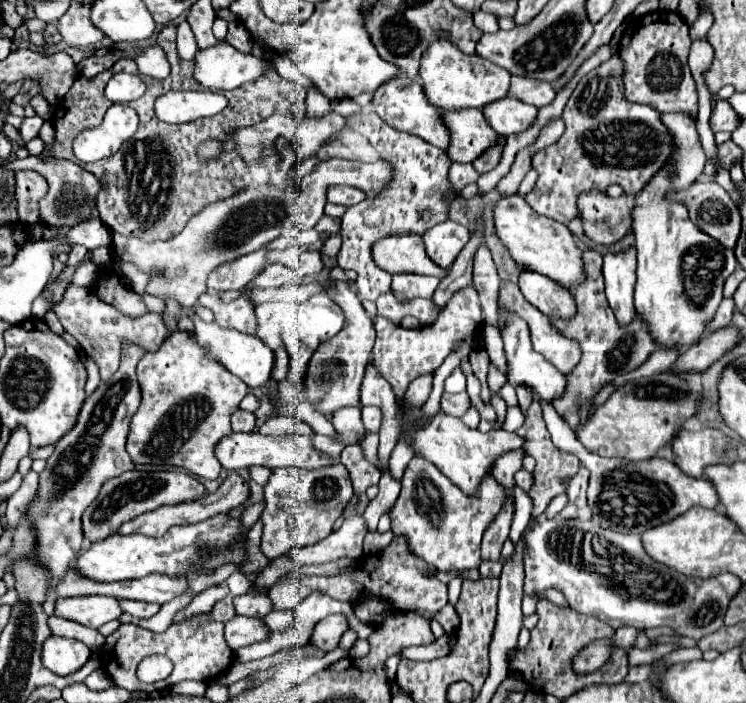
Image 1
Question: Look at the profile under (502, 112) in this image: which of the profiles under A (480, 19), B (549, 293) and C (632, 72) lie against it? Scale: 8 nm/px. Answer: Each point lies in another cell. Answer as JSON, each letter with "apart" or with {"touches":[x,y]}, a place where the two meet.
{"A":"apart","B":"apart","C":"apart"}

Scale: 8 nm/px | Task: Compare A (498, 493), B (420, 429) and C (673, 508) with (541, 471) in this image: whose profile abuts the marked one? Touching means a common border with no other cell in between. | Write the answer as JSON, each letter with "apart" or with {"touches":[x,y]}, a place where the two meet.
{"A":"apart","B":{"touches":[522,436]},"C":{"touches":[551,438]}}

